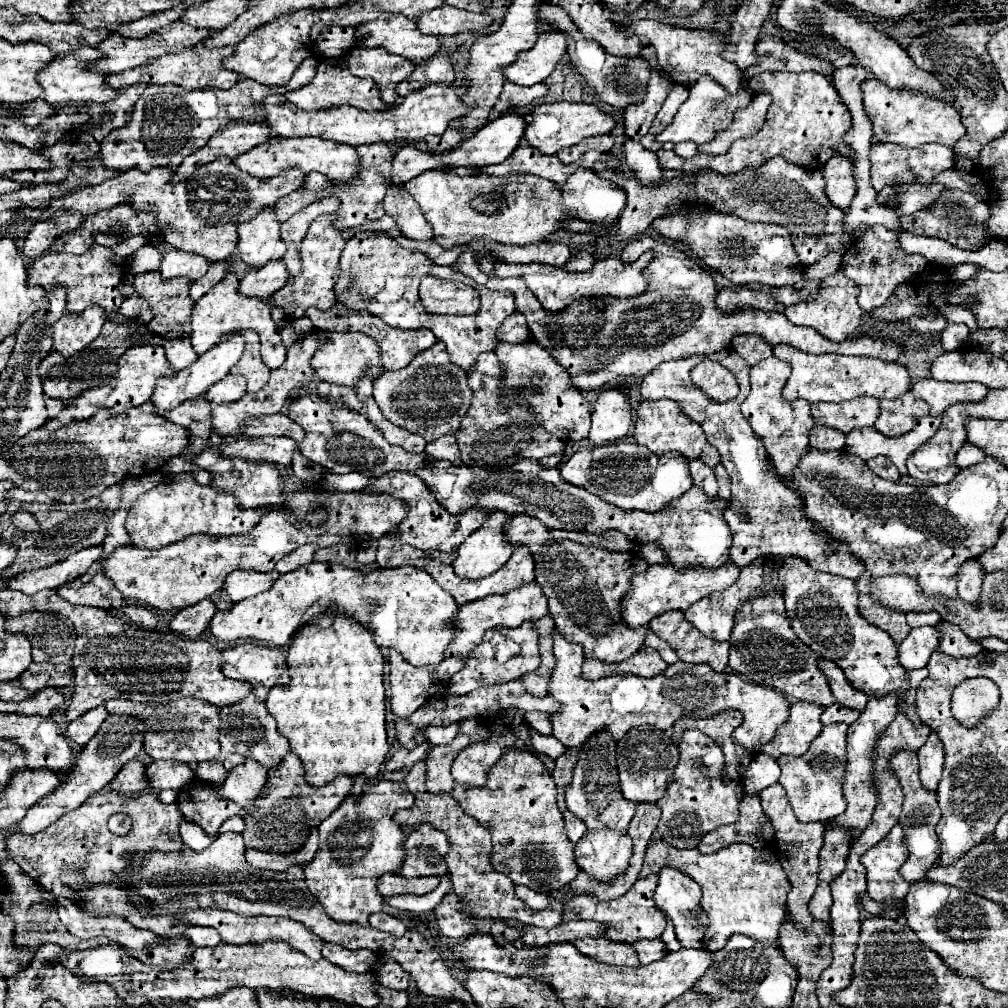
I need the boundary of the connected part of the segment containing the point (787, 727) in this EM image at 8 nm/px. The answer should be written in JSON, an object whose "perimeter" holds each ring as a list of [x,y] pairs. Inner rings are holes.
{"perimeter":[[[798,701],[796,704],[792,704],[792,706],[790,706],[790,716],[788,716],[788,720],[776,730],[776,736],[774,736],[768,744],[764,744],[764,748],[760,748],[760,752],[768,754],[768,756],[772,756],[772,758],[778,758],[778,756],[782,756],[782,754],[794,754],[794,756],[796,756],[796,754],[804,754],[804,752],[808,750],[810,742],[812,742],[822,730],[823,725],[820,717],[823,710],[823,707],[810,702]]]}

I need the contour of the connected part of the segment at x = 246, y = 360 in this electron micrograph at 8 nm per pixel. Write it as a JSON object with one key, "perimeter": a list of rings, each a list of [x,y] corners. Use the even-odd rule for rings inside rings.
{"perimeter":[[[242,330],[246,336],[246,350],[238,364],[232,368],[232,374],[244,374],[248,380],[248,392],[258,392],[270,378],[268,366],[260,358],[260,340],[252,330]]]}

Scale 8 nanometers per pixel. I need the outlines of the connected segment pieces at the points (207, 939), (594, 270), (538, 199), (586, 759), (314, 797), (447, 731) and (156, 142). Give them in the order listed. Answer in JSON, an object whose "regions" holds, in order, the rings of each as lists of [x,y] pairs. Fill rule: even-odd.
{"regions":[[[[190,926],[186,928],[184,936],[194,944],[194,946],[218,946],[220,936],[214,928],[210,926]]],[[[644,252],[636,262],[632,264],[624,264],[620,258],[616,256],[608,256],[608,258],[600,258],[594,262],[594,266],[586,272],[566,272],[564,268],[558,266],[548,266],[548,264],[506,264],[506,262],[498,262],[492,264],[488,260],[482,260],[482,272],[484,274],[496,274],[500,278],[506,276],[522,276],[528,284],[528,288],[532,288],[534,296],[540,298],[542,306],[546,310],[562,310],[568,304],[572,304],[576,298],[580,296],[612,296],[612,298],[636,298],[640,294],[644,294],[646,290],[646,280],[644,280],[644,268],[646,264],[652,260],[652,252]]],[[[578,168],[568,178],[568,184],[564,188],[556,188],[556,184],[538,176],[522,176],[522,174],[514,174],[508,178],[494,178],[482,174],[460,176],[456,172],[446,170],[422,172],[403,186],[422,208],[422,214],[432,226],[434,236],[448,236],[448,248],[452,248],[456,240],[464,240],[464,244],[488,240],[516,246],[542,242],[548,234],[560,228],[558,220],[568,214],[588,222],[612,226],[620,218],[620,212],[624,210],[626,204],[626,192],[620,186],[616,186],[612,180],[598,178],[596,172],[584,168]],[[492,188],[500,188],[506,196],[500,216],[484,216],[480,212],[474,212],[468,200],[476,196],[476,192],[492,192]]],[[[606,730],[592,734],[584,744],[580,744],[572,782],[566,786],[566,806],[574,816],[582,818],[590,830],[602,826],[628,830],[628,822],[634,816],[636,804],[626,800],[620,792],[620,776],[616,770],[616,740]]],[[[288,752],[278,770],[272,772],[270,792],[256,800],[256,812],[252,812],[252,816],[242,816],[246,822],[242,832],[246,848],[268,852],[292,852],[300,848],[308,836],[308,828],[318,826],[324,818],[328,818],[342,804],[350,786],[352,776],[336,776],[324,786],[310,786],[304,780],[304,766],[300,764],[300,758],[294,752]]],[[[454,722],[447,727],[431,726],[421,730],[420,734],[424,738],[428,738],[428,742],[432,744],[448,744],[454,739],[459,731],[459,722]]],[[[308,56],[296,70],[298,74],[284,86],[268,88],[264,84],[256,84],[254,80],[242,78],[238,80],[230,90],[186,90],[176,84],[164,84],[164,86],[148,86],[144,94],[138,98],[132,120],[124,128],[116,128],[110,132],[100,146],[100,156],[104,168],[110,170],[130,170],[138,168],[142,172],[148,172],[156,166],[164,166],[170,170],[176,170],[184,156],[194,152],[196,148],[204,146],[210,136],[228,124],[230,120],[244,120],[244,122],[264,122],[264,104],[262,100],[270,94],[286,94],[290,90],[298,90],[300,86],[308,84],[316,74],[318,60],[316,56]],[[170,92],[174,92],[174,100],[170,102]],[[142,132],[152,132],[152,136],[158,134],[158,138],[142,138]]]]}

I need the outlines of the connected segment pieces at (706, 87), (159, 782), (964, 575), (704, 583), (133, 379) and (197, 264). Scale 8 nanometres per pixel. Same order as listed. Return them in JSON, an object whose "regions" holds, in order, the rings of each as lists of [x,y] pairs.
{"regions":[[[[706,76],[700,78],[692,88],[690,88],[690,96],[688,100],[680,106],[680,110],[676,112],[674,120],[670,126],[666,126],[666,130],[662,134],[656,136],[656,142],[664,144],[664,142],[684,142],[684,140],[690,140],[690,142],[696,142],[696,144],[704,144],[704,142],[710,142],[716,138],[716,134],[724,132],[732,120],[734,120],[734,112],[742,106],[746,106],[748,102],[752,100],[752,96],[746,92],[746,84],[742,86],[742,90],[732,96],[728,94],[720,84],[716,84],[714,80],[708,80]]],[[[156,760],[146,766],[148,790],[162,792],[166,788],[180,790],[188,782],[192,782],[192,768],[188,764],[180,764],[176,760]]],[[[968,558],[958,566],[956,580],[958,580],[958,596],[968,602],[978,602],[980,586],[984,578],[984,568],[978,558]]],[[[654,564],[648,568],[644,576],[632,578],[632,588],[628,596],[622,600],[622,620],[628,622],[630,626],[644,626],[648,624],[654,616],[660,616],[668,610],[688,610],[690,604],[698,602],[702,596],[708,596],[716,590],[724,590],[730,584],[736,582],[740,570],[730,564],[730,568],[716,568],[716,570],[688,570],[684,574],[676,572],[672,566],[664,564]]],[[[144,344],[144,346],[128,348],[120,356],[118,364],[120,364],[120,370],[116,372],[116,376],[108,384],[102,384],[98,388],[90,388],[90,390],[84,392],[84,396],[68,400],[66,408],[72,408],[72,412],[62,412],[62,416],[48,420],[48,424],[44,428],[52,432],[52,430],[56,430],[56,428],[60,428],[64,424],[70,424],[70,420],[88,418],[88,416],[94,414],[96,408],[104,408],[104,406],[110,408],[112,414],[120,414],[120,412],[124,412],[128,408],[134,408],[134,406],[142,404],[142,402],[148,402],[152,392],[154,392],[158,376],[172,376],[174,374],[174,370],[170,368],[170,362],[168,362],[166,352],[164,352],[162,346],[148,346],[148,344]]],[[[166,248],[164,260],[162,260],[162,266],[160,266],[160,274],[162,274],[164,280],[180,278],[180,276],[186,276],[190,280],[198,280],[206,274],[208,266],[210,266],[210,262],[200,254]]]]}

